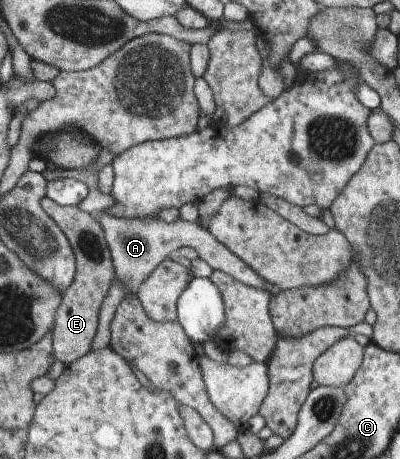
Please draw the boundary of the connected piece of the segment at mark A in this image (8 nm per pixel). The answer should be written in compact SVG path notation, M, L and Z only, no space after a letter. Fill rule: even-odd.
M104 211L101 214L99 221L104 229L107 243L110 246L110 252L114 260L116 275L119 282L125 286L128 294L126 296L138 296L141 284L151 278L151 274L159 269L164 261L169 259L169 256L179 250L179 248L190 247L196 250L198 256L205 261L213 270L219 270L229 274L241 283L246 283L247 286L266 290L273 296L277 289L273 284L268 284L255 274L249 266L239 259L229 248L226 248L204 225L198 222L189 222L179 217L173 223L167 224L165 220L157 220L157 218L113 218L113 214Z

